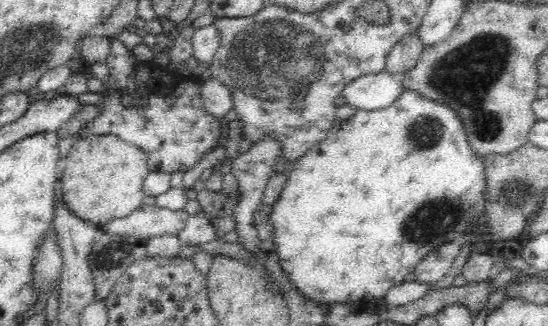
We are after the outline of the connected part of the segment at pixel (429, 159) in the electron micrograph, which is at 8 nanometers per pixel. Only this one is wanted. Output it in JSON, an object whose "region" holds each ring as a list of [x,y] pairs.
{"region":[[[404,88],[390,107],[374,111],[356,110],[347,120],[336,119],[329,134],[313,145],[302,157],[291,163],[289,172],[288,181],[279,199],[270,209],[273,211],[267,214],[274,226],[271,241],[276,248],[276,260],[279,259],[282,272],[290,278],[290,282],[294,283],[292,285],[294,289],[298,290],[305,299],[310,299],[319,305],[354,303],[358,307],[367,309],[370,301],[384,298],[390,288],[404,282],[404,277],[412,273],[420,260],[430,251],[449,242],[463,241],[465,235],[473,231],[474,227],[484,224],[486,201],[483,194],[487,182],[483,160],[470,147],[464,124],[454,109],[440,102],[429,100],[414,90]]]}

